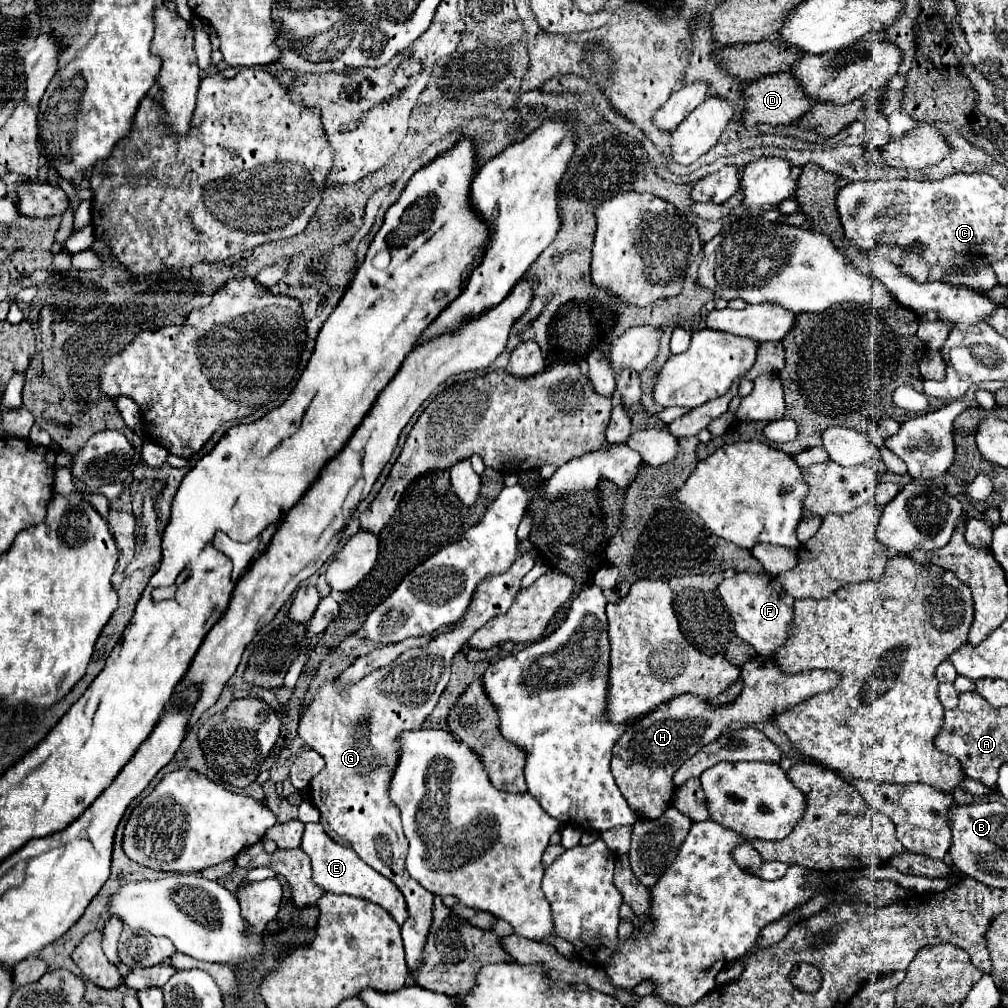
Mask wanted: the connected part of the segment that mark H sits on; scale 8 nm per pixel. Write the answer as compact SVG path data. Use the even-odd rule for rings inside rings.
M752 658L742 666L742 692L730 704L716 706L696 694L680 694L660 706L648 718L640 718L628 726L620 742L612 750L612 774L626 802L644 818L658 818L674 796L672 776L706 744L718 740L734 722L748 726L772 720L776 714L794 708L816 694L830 692L840 682L840 674L832 670L810 670L802 674L786 674L772 658Z

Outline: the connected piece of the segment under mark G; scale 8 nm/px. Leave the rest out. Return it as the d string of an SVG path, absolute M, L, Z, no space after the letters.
M524 554L512 564L508 574L484 582L484 586L476 590L468 614L460 620L464 622L460 630L436 638L428 648L404 652L392 666L378 668L354 684L340 686L338 678L326 680L300 716L300 740L326 760L326 766L310 782L310 802L320 810L322 820L326 820L338 836L346 838L366 864L390 878L406 898L410 916L402 926L402 940L412 980L424 964L422 954L432 924L434 894L410 878L404 866L408 840L402 832L400 810L390 800L390 782L400 760L400 736L408 730L418 730L430 716L448 684L452 656L462 650L474 630L510 610L520 592L520 580L530 572L534 562L536 556Z

